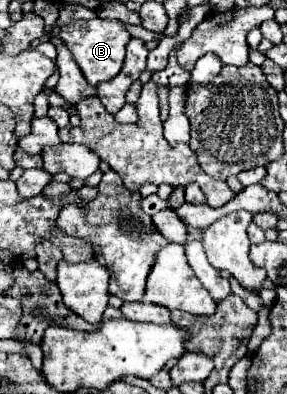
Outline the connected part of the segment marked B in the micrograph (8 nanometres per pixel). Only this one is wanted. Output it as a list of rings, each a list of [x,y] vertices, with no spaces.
[[[96,17],[96,19],[90,19],[90,21],[74,21],[74,23],[64,25],[60,29],[60,39],[70,49],[72,57],[78,63],[80,71],[84,73],[86,81],[92,87],[96,87],[98,83],[110,81],[120,73],[124,53],[126,53],[126,43],[130,41],[130,33],[124,29],[122,21]]]

